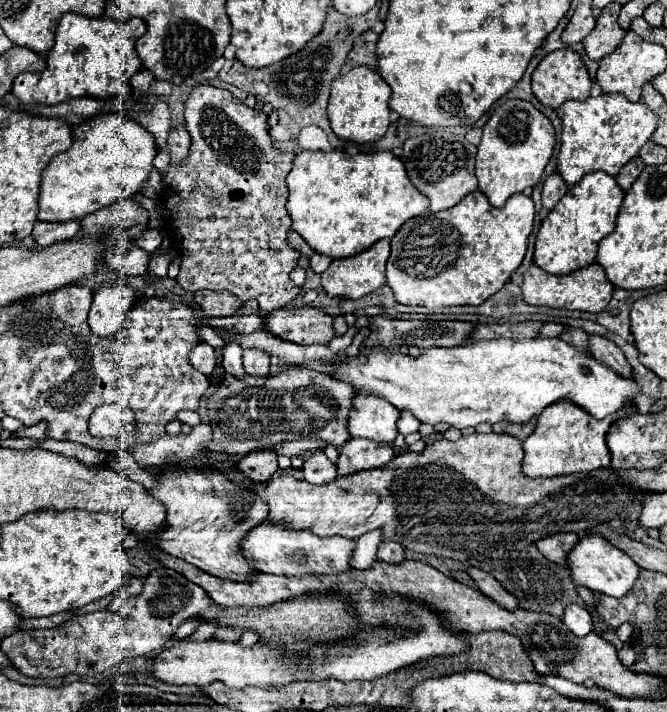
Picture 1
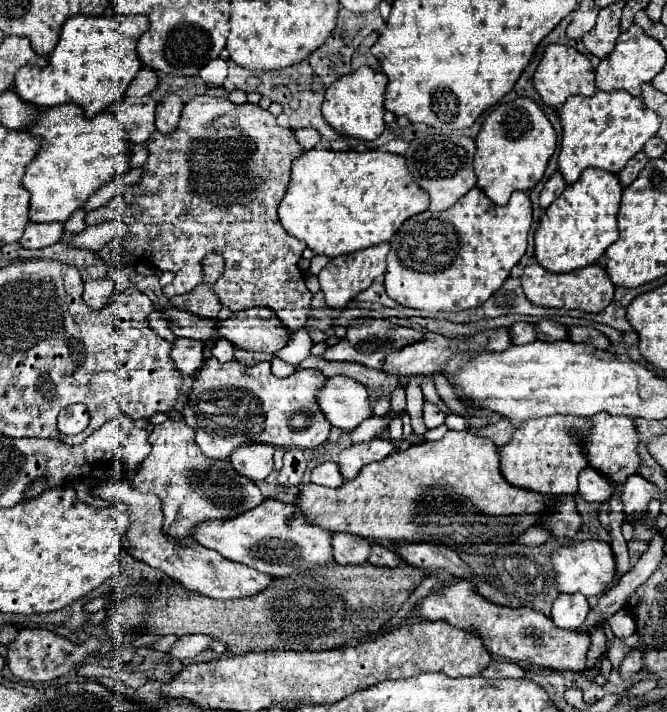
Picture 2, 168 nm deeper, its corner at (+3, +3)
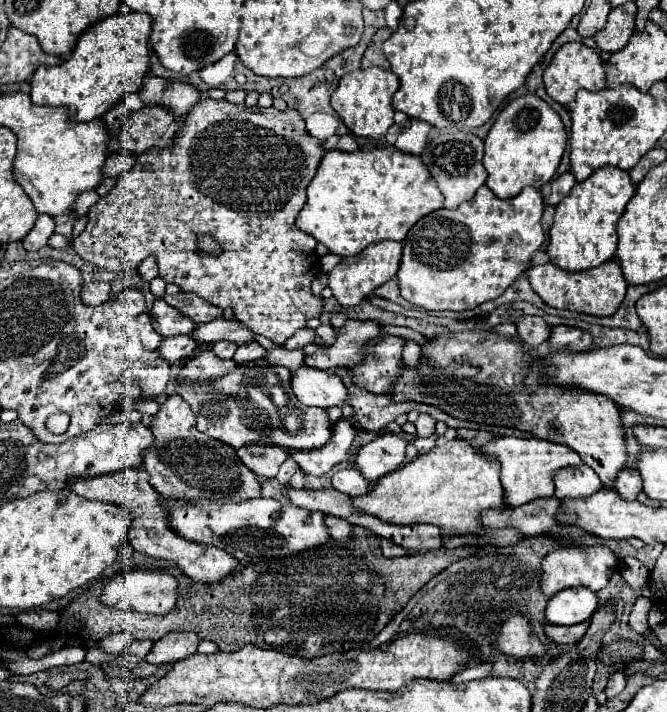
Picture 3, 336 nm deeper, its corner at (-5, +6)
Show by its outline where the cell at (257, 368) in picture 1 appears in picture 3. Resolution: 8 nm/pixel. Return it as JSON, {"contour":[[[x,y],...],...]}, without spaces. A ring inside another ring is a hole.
{"contour":[[[248,342],[248,344],[242,344],[240,350],[236,350],[234,354],[234,360],[238,364],[248,364],[252,360],[258,360],[258,358],[264,358],[266,354],[266,348],[262,348],[258,342]]]}

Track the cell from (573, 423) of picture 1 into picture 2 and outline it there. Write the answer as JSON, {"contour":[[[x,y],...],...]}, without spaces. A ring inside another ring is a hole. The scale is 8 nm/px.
{"contour":[[[538,417],[534,421],[524,421],[512,435],[512,439],[498,447],[500,469],[504,479],[520,489],[532,489],[542,495],[574,495],[578,473],[588,467],[584,451],[574,435],[566,431],[566,421],[578,421],[578,425],[588,427],[582,417]]]}

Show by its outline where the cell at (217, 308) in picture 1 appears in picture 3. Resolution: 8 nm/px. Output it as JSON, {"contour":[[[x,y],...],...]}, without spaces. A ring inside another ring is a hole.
{"contour":[[[178,292],[178,294],[166,294],[164,296],[166,304],[174,306],[176,310],[180,310],[182,314],[190,316],[194,322],[202,324],[202,322],[210,322],[214,318],[222,318],[224,316],[224,310],[214,306],[214,304],[208,304],[204,298],[198,298],[196,294],[186,294],[186,292]]]}

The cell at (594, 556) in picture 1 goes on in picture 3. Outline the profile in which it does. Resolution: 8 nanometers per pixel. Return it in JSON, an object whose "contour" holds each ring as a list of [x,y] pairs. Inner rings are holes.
{"contour":[[[598,544],[598,546],[564,546],[558,548],[550,554],[546,554],[544,562],[542,562],[542,570],[544,570],[544,578],[542,578],[542,592],[550,598],[566,588],[576,588],[576,586],[586,586],[594,592],[602,590],[608,582],[610,576],[614,574],[616,568],[616,556],[610,548]]]}

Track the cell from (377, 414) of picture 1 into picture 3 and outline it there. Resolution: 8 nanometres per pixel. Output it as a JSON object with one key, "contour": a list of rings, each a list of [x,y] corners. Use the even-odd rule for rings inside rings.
{"contour":[[[300,368],[292,372],[292,390],[296,398],[306,406],[318,408],[332,408],[348,404],[348,392],[342,382],[332,370],[318,370],[318,368]]]}

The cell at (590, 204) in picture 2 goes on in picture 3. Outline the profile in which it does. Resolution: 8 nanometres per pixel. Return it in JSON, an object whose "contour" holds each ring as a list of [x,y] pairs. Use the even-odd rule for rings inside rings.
{"contour":[[[612,166],[598,168],[590,178],[586,178],[584,182],[578,182],[570,192],[570,196],[566,196],[556,206],[554,224],[550,228],[548,248],[546,248],[550,262],[562,270],[580,272],[612,260],[618,246],[616,224],[628,200],[634,196],[634,190],[636,188],[628,172]]]}

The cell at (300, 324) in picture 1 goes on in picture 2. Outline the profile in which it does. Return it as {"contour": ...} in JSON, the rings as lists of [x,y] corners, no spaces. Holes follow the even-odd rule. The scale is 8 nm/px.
{"contour":[[[266,307],[236,311],[226,321],[216,321],[216,335],[246,351],[276,353],[288,343],[286,329]]]}

